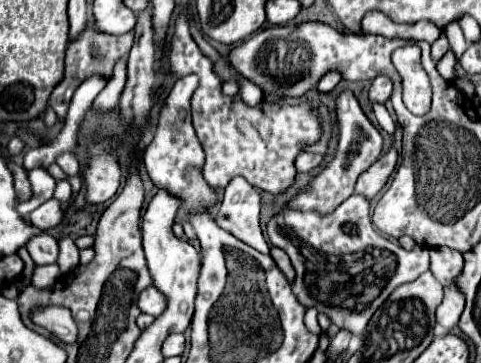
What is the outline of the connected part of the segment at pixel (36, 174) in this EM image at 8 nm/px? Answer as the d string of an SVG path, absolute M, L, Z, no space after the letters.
M35 168L28 172L29 182L31 182L31 198L23 200L17 204L17 210L21 216L29 216L37 206L53 198L55 192L55 178L53 178L46 169Z

